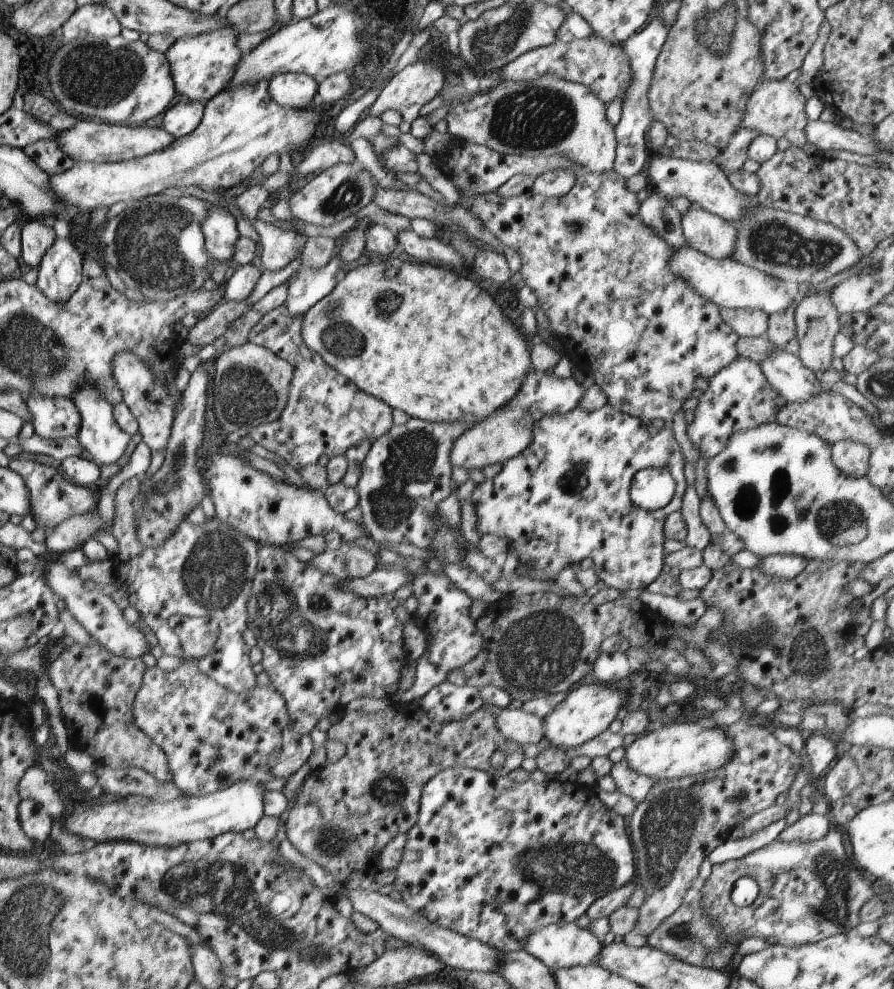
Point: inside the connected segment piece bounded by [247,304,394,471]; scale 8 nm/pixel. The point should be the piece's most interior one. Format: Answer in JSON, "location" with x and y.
{"location":[325,413]}

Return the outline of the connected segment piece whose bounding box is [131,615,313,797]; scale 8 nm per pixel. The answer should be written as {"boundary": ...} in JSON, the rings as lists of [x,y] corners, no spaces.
{"boundary":[[[175,615],[168,618],[167,624],[178,636],[183,660],[172,672],[162,671],[155,666],[145,667],[141,686],[133,698],[131,714],[135,726],[165,754],[172,783],[179,792],[203,796],[225,790],[239,780],[264,784],[275,778],[287,779],[299,770],[311,754],[313,744],[308,734],[298,735],[289,728],[283,698],[264,679],[260,679],[255,688],[237,694],[199,672],[197,660],[203,658],[216,644],[217,633],[220,632],[217,620],[209,616],[201,618]]]}

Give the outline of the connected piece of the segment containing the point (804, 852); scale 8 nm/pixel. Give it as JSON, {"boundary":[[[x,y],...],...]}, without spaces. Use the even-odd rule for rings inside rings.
{"boundary":[[[832,825],[829,832],[819,840],[781,842],[775,839],[741,858],[712,864],[710,874],[699,890],[701,908],[711,924],[721,933],[721,938],[729,940],[733,946],[749,937],[757,937],[769,945],[799,946],[835,934],[853,932],[855,926],[860,923],[859,909],[873,897],[873,890],[871,890],[872,882],[863,879],[863,873],[847,858],[844,848],[840,829]],[[739,877],[751,877],[755,880],[759,894],[749,906],[737,908],[731,902],[729,893]]]}

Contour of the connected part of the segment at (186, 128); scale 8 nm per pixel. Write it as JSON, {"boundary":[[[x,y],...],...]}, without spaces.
{"boundary":[[[197,101],[177,102],[165,111],[162,127],[174,139],[187,136],[202,117],[204,103]]]}

